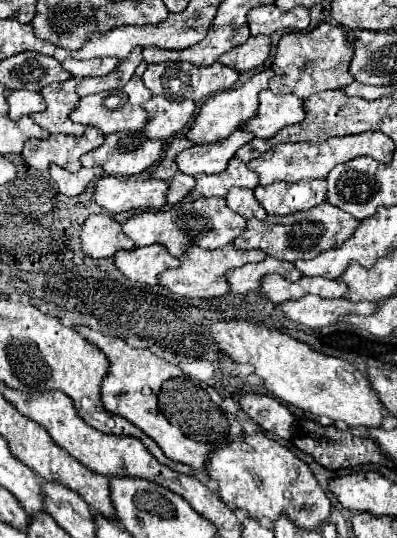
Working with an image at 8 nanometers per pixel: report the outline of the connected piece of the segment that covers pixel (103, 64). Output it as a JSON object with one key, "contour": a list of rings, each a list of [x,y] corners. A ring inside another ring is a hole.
{"contour":[[[106,57],[106,59],[88,59],[88,61],[76,61],[76,59],[66,59],[62,63],[62,67],[72,75],[72,77],[100,77],[100,75],[108,75],[110,71],[116,69],[120,61],[114,57]]]}

